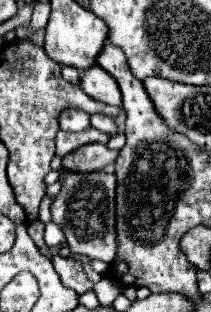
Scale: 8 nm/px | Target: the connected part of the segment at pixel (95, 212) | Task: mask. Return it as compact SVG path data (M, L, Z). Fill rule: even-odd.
M59 170L59 174L65 174L61 182L61 192L57 198L51 202L51 214L53 222L59 224L61 228L75 230L81 240L67 242L71 254L83 254L91 260L103 260L103 262L113 262L117 254L117 228L115 228L115 174L107 174L105 170L99 172L69 172L69 170Z

